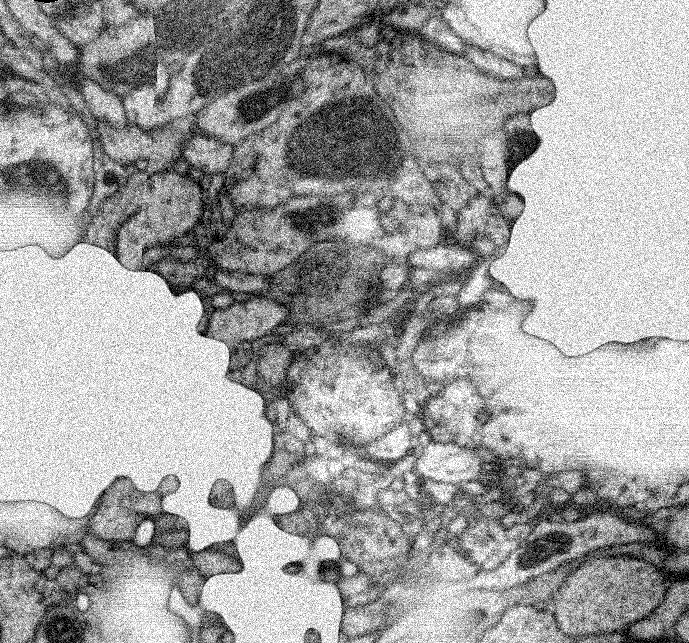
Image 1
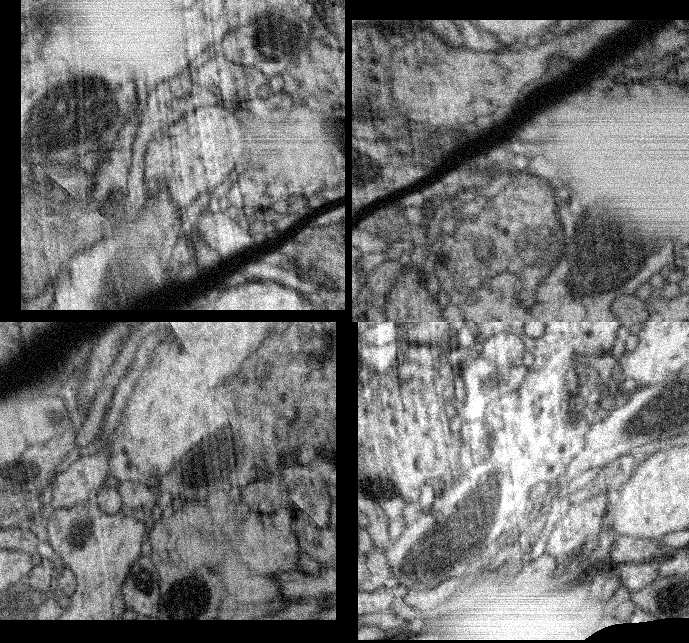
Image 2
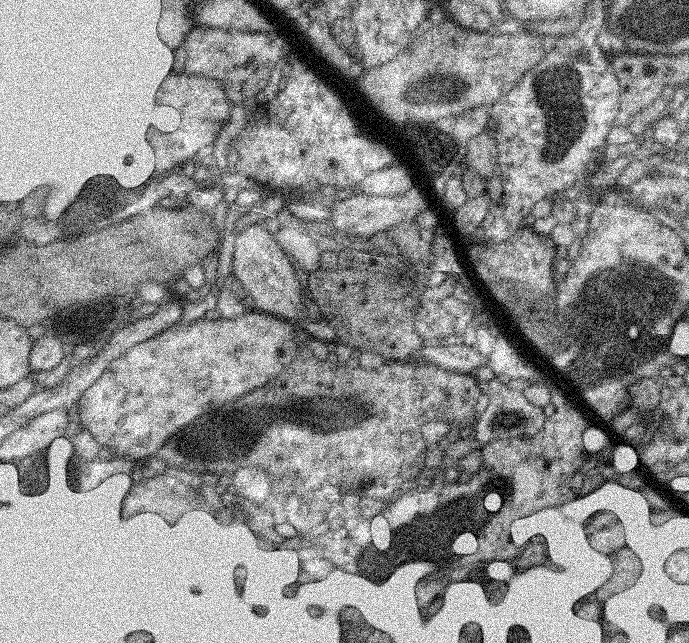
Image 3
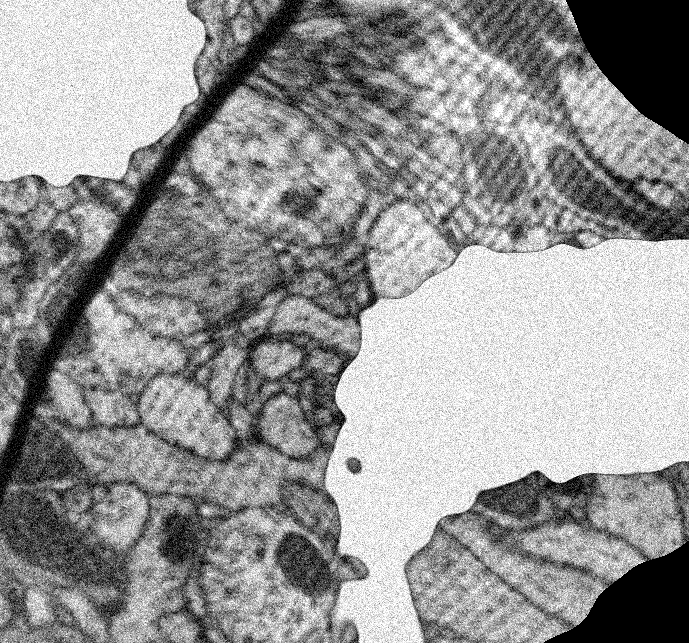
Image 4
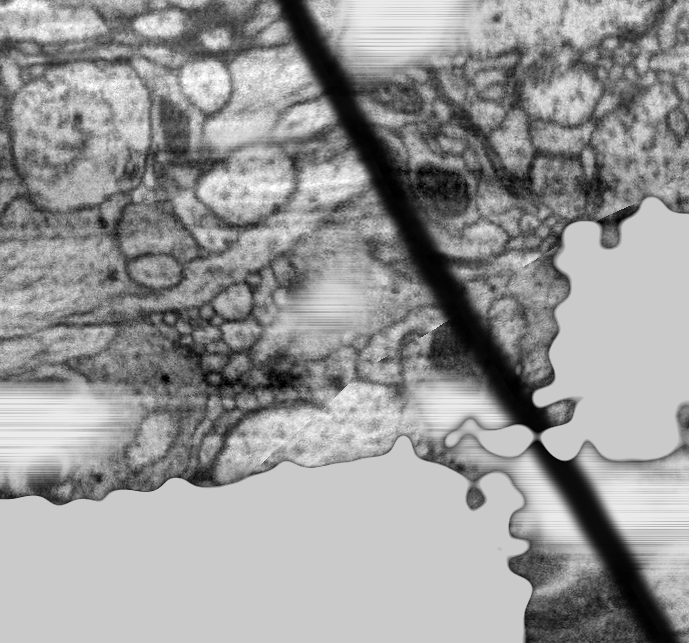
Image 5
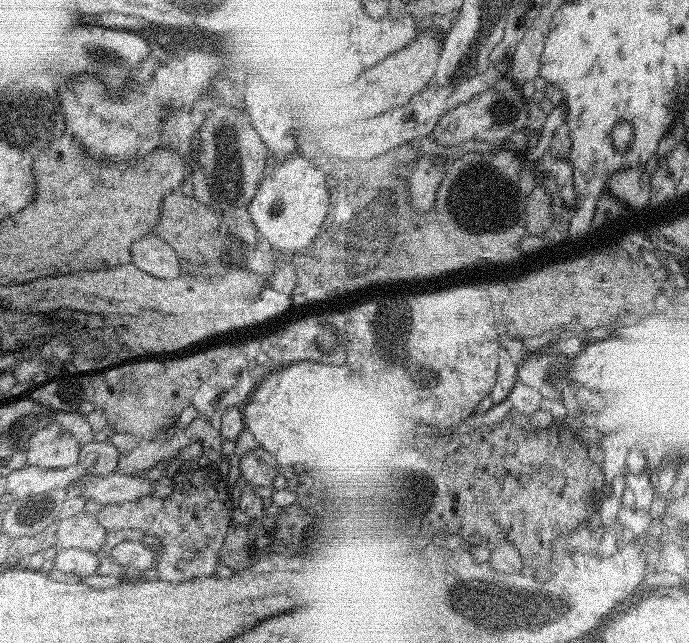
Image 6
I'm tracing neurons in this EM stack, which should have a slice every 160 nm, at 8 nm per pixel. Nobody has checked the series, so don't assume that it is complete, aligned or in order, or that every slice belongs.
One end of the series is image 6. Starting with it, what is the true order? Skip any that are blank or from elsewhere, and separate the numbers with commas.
6, 5, 4, 1, 2, 3

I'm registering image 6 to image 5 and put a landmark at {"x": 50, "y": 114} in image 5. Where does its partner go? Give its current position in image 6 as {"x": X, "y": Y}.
{"x": 81, "y": 86}

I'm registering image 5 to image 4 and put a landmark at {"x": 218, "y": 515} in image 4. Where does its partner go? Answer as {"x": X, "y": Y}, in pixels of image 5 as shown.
{"x": 157, "y": 145}

